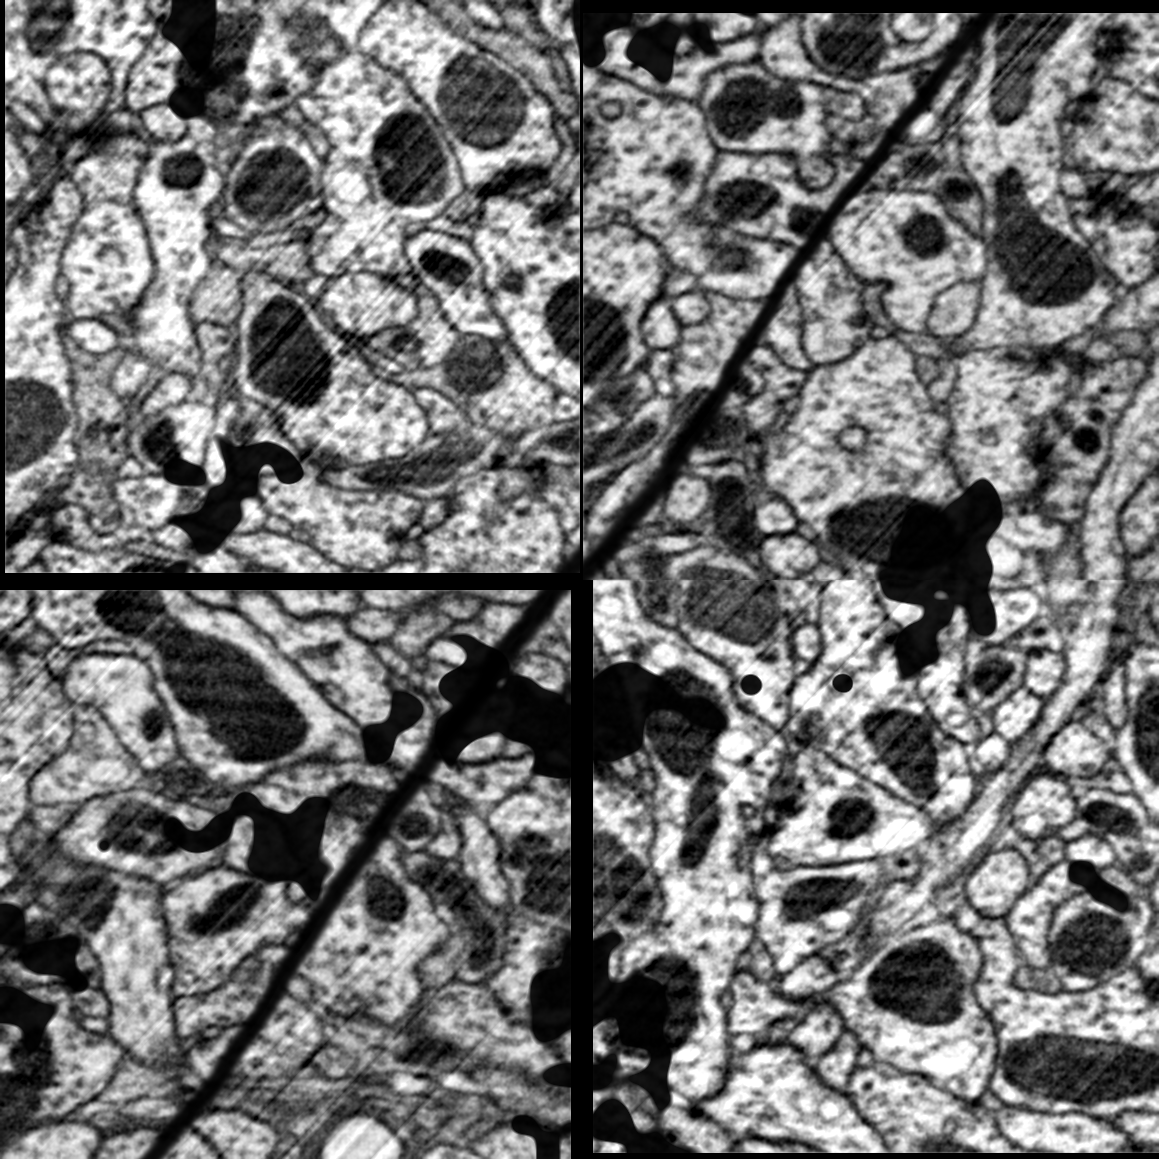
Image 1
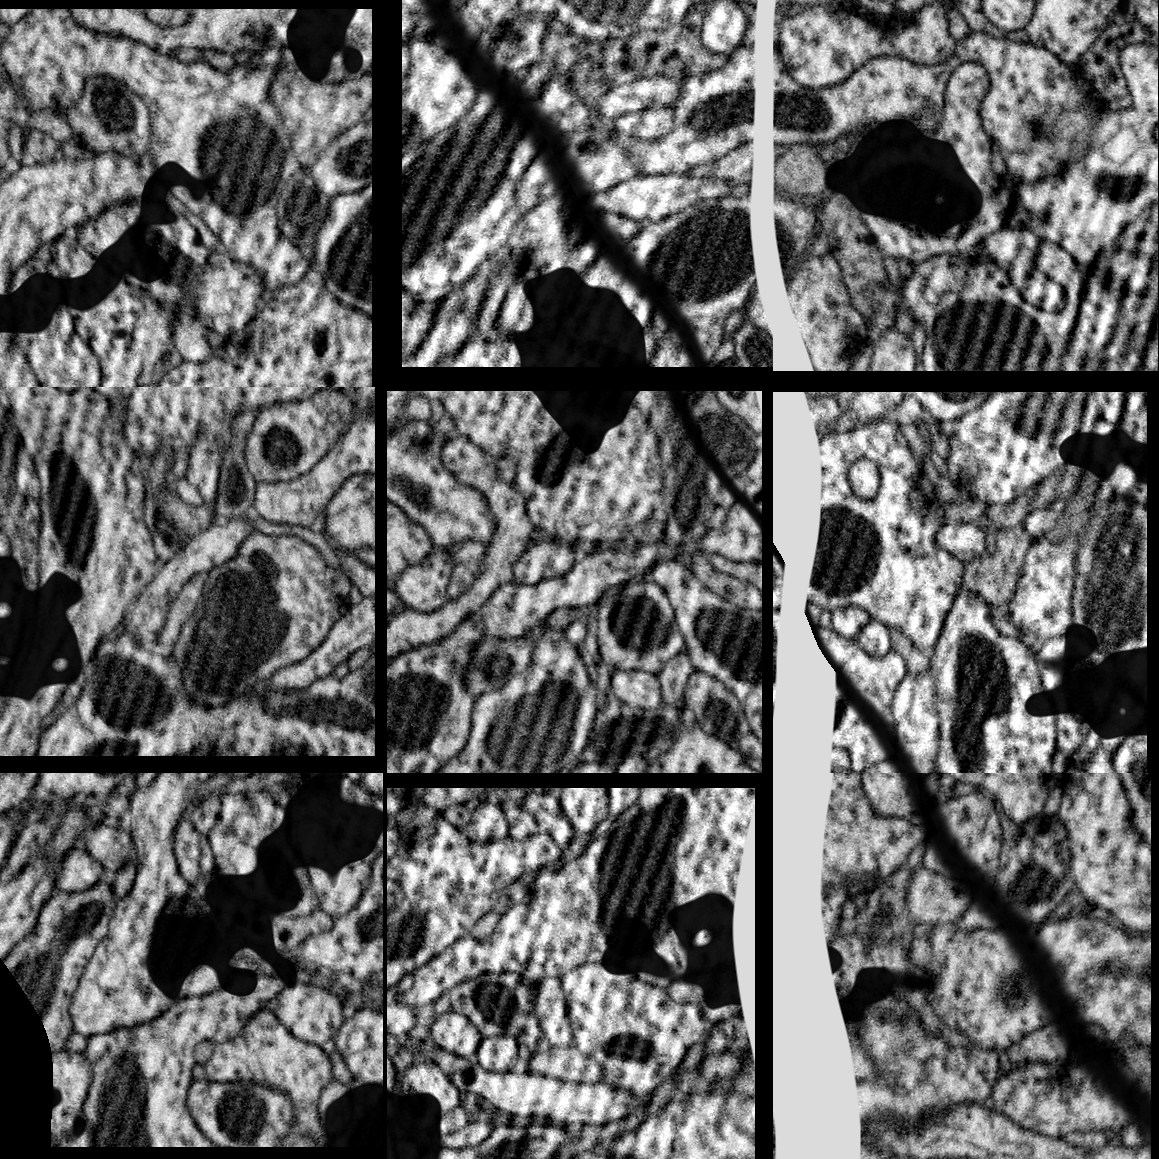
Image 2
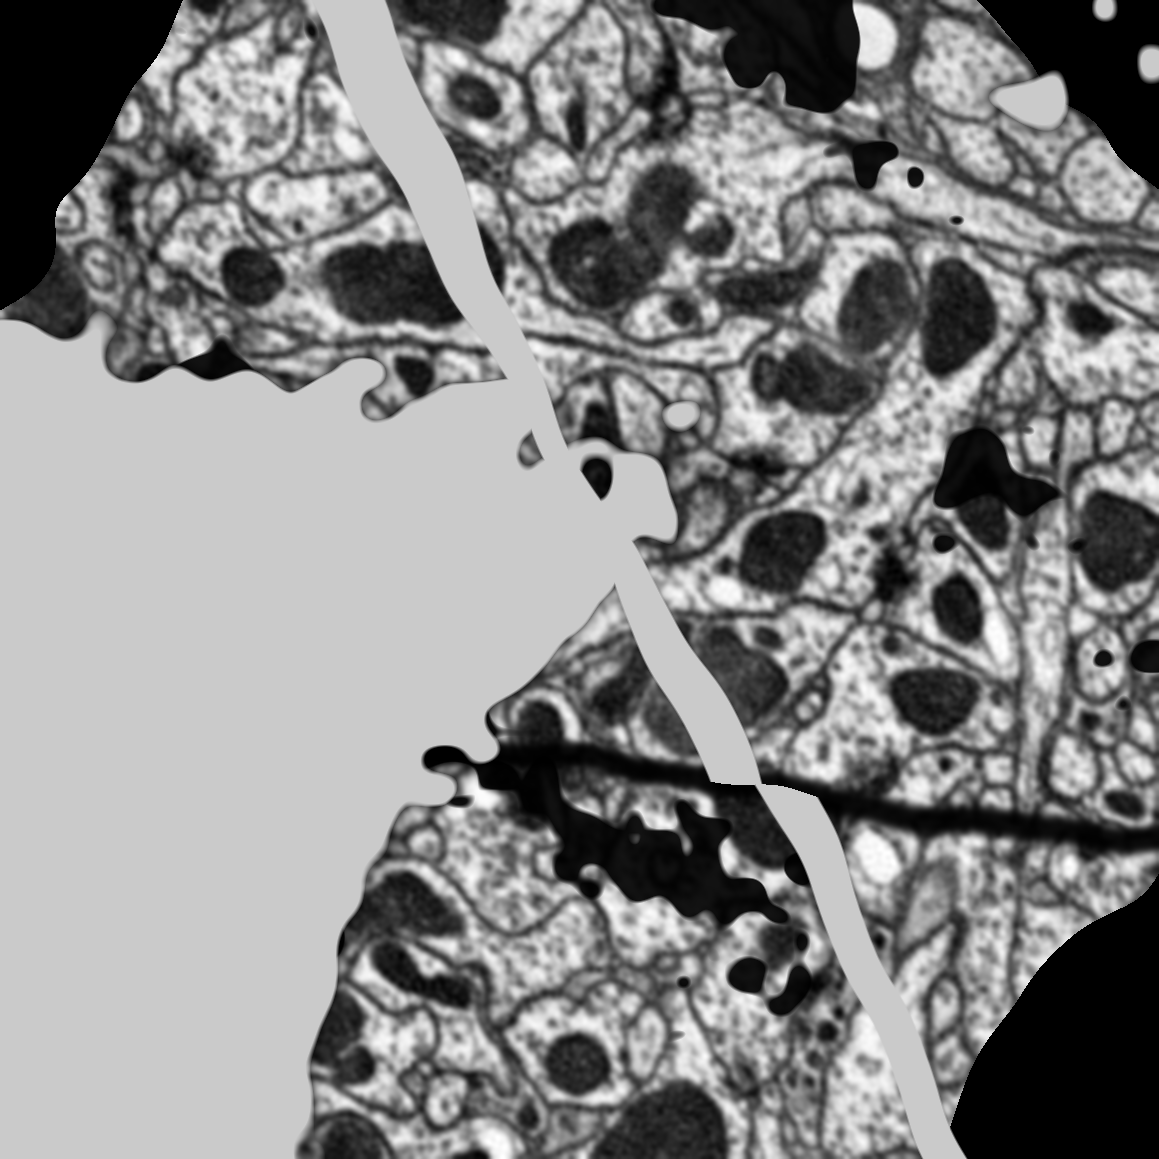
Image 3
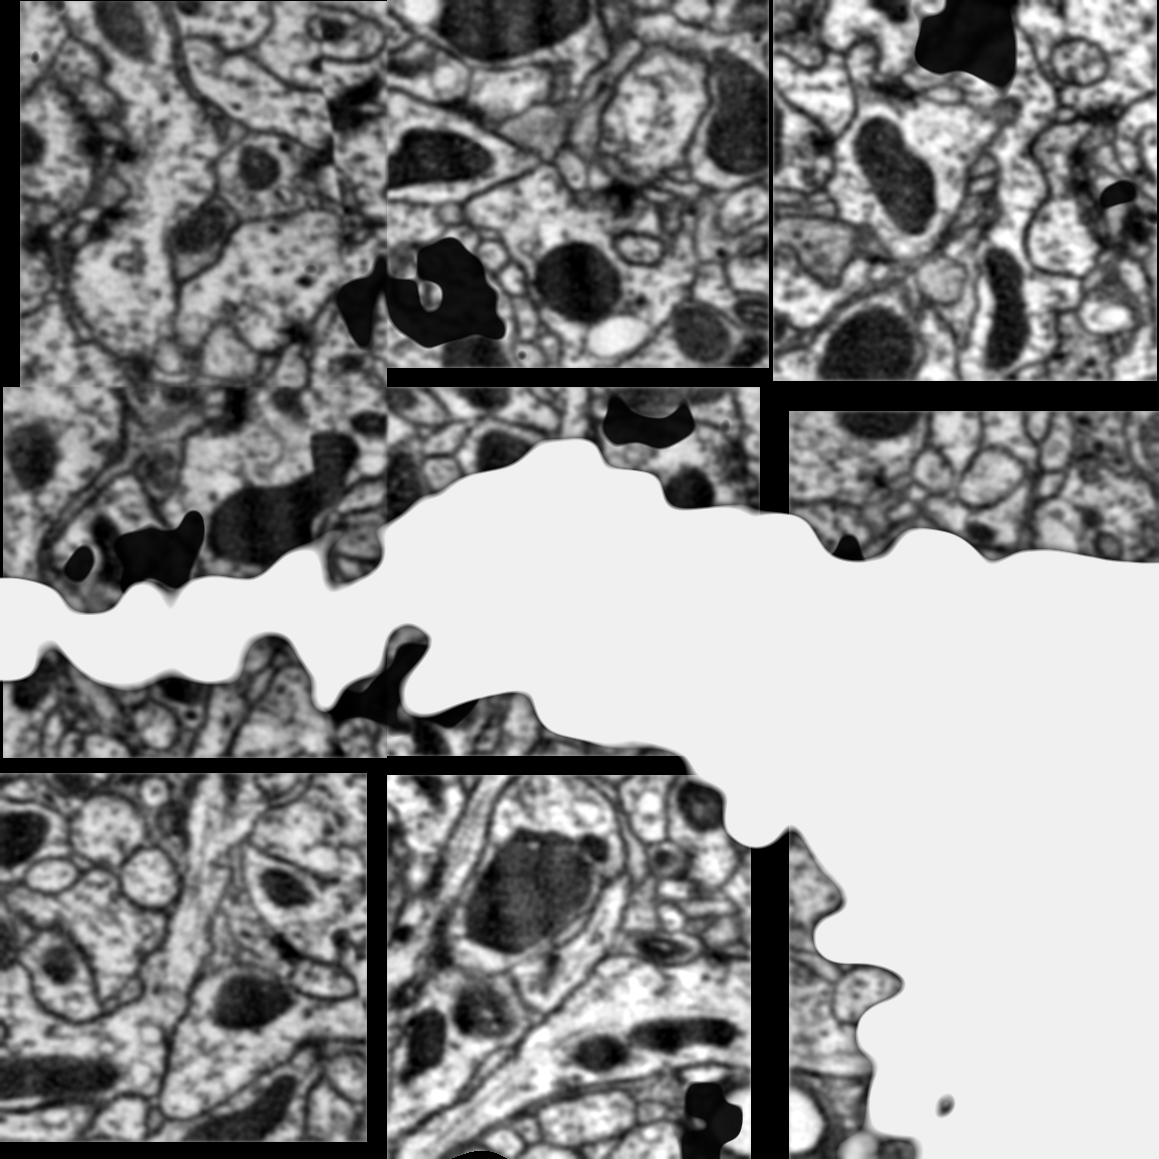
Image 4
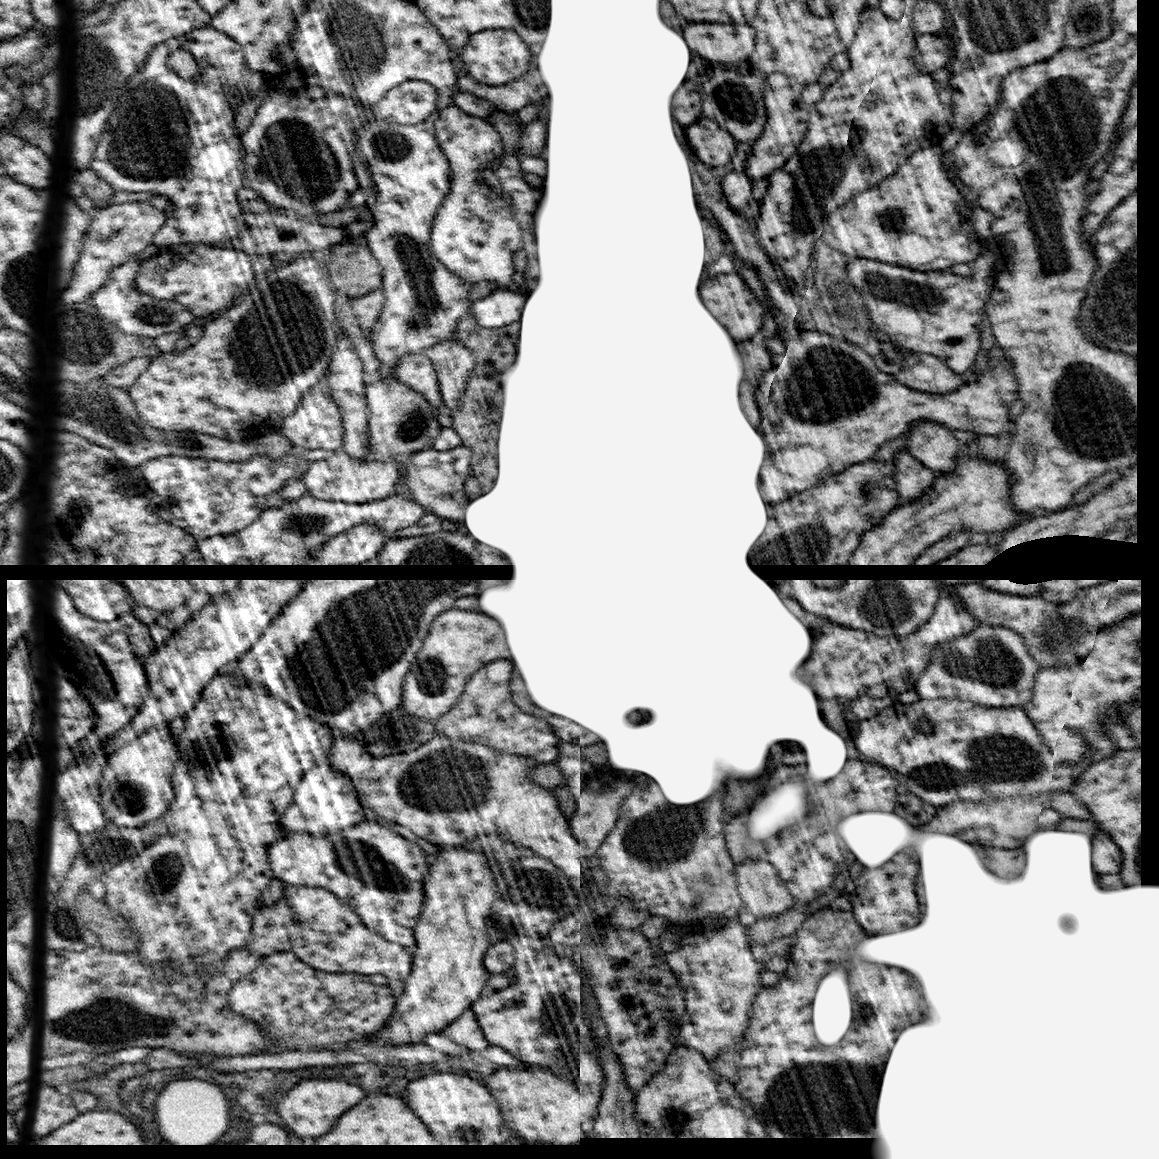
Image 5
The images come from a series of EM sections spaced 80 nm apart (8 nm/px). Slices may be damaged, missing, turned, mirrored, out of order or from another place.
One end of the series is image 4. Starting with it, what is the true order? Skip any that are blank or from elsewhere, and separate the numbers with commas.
4, 2, 5, 1, 3

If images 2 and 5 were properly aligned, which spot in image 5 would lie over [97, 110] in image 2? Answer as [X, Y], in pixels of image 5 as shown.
[532, 901]

